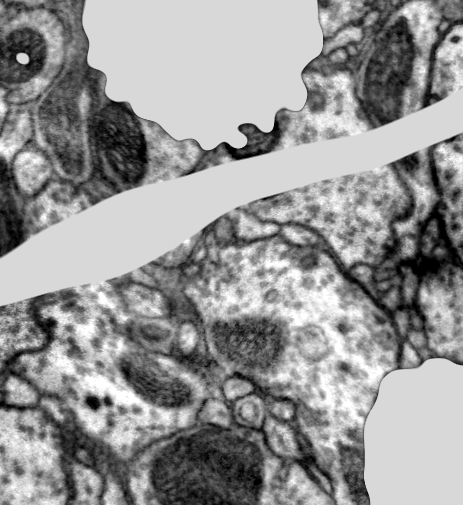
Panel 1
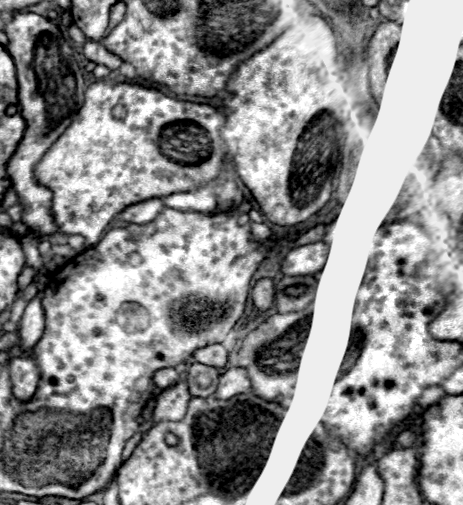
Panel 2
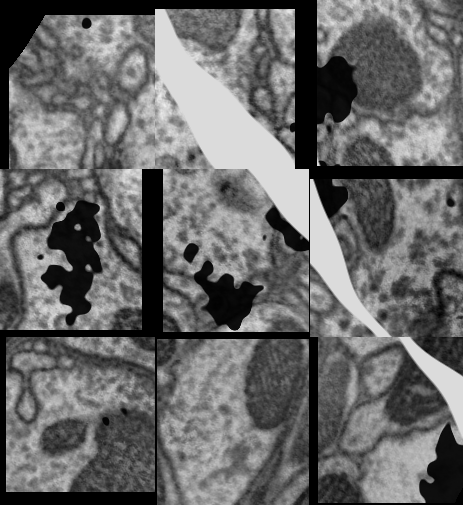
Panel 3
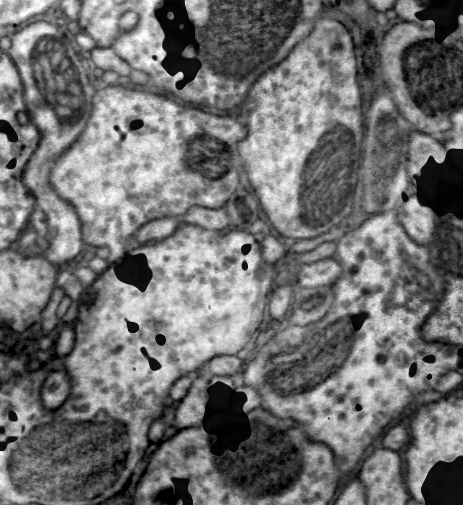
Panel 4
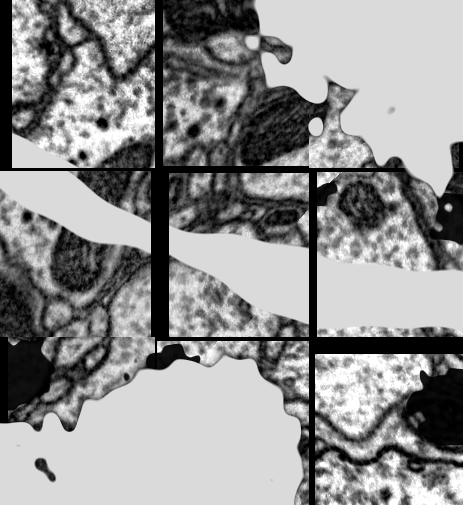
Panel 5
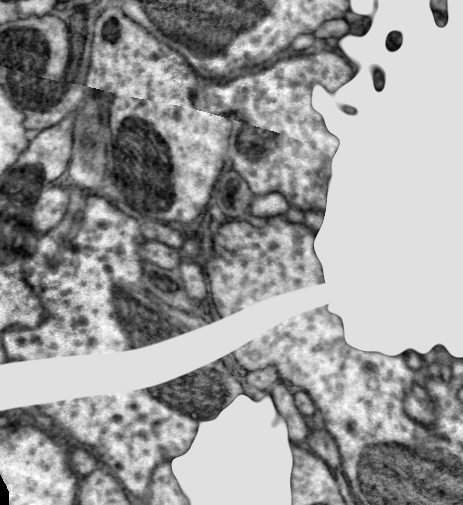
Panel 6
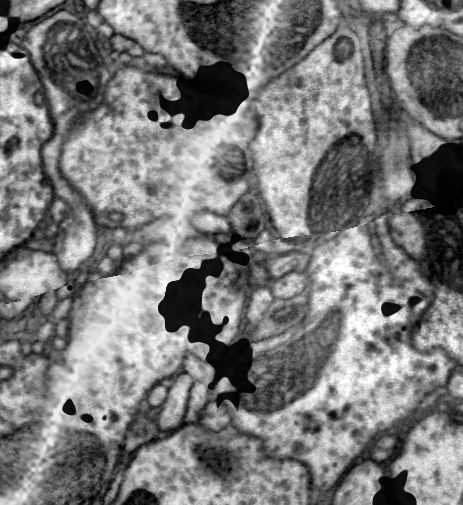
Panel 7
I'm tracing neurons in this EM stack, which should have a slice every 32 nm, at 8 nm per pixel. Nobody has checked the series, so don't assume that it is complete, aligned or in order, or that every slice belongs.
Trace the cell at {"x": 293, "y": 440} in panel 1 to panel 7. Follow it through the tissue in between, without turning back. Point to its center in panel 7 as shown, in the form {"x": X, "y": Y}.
{"x": 171, "y": 417}

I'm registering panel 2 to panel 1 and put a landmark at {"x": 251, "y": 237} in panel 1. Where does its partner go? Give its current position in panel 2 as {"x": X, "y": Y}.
{"x": 199, "y": 207}

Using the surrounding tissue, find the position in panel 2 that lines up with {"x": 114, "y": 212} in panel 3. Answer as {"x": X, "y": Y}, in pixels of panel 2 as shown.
{"x": 107, "y": 239}

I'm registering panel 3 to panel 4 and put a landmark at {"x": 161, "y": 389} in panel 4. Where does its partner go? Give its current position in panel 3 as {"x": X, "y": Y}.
{"x": 241, "y": 91}

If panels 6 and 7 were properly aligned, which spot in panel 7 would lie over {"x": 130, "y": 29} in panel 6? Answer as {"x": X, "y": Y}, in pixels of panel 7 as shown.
{"x": 324, "y": 49}

